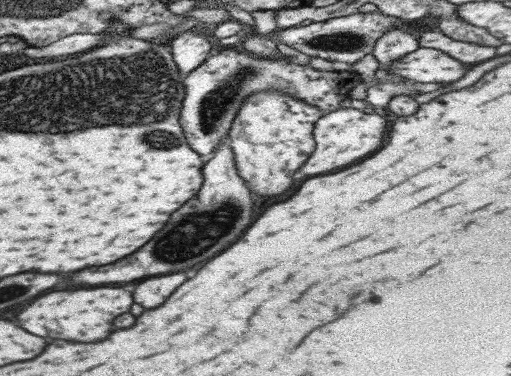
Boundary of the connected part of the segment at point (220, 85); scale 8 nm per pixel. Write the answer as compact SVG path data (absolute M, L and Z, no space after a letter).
M216 48L201 64L195 67L195 70L188 72L187 76L182 80L185 96L179 111L179 124L189 148L203 156L203 154L213 152L219 142L223 142L227 138L232 118L239 110L242 100L254 92L275 89L296 99L304 100L307 104L313 105L313 108L317 108L317 110L329 112L346 105L349 101L349 90L360 82L359 75L349 68L339 66L331 71L321 71L313 69L309 65L301 66L292 59L291 53L288 52L283 52L279 56L260 58L251 54L243 55L232 49Z

